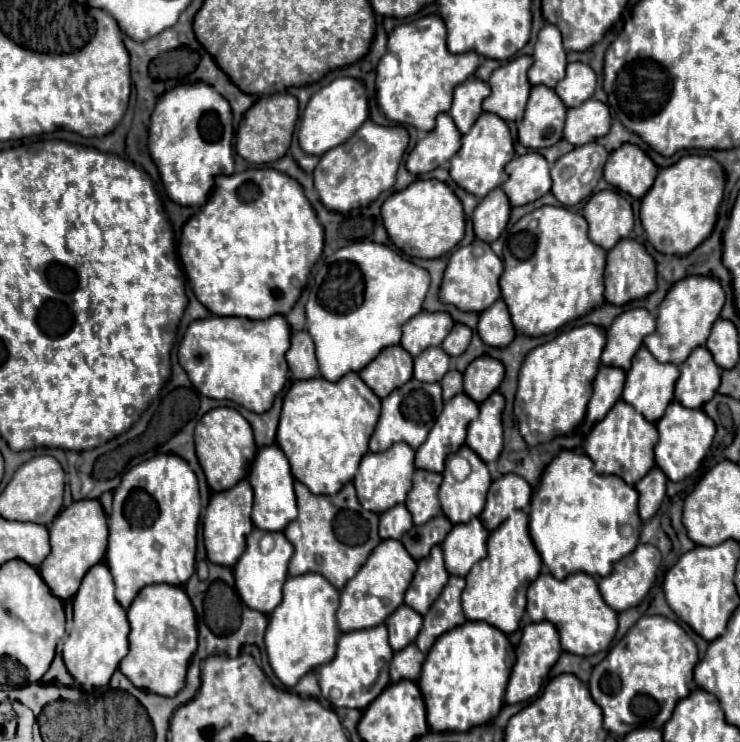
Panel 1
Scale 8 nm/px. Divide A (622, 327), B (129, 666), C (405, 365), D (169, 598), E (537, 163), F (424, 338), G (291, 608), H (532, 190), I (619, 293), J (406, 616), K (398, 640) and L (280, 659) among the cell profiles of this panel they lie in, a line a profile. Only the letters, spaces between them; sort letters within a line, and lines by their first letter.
A
B D
C
E H
F
G L
I
J K

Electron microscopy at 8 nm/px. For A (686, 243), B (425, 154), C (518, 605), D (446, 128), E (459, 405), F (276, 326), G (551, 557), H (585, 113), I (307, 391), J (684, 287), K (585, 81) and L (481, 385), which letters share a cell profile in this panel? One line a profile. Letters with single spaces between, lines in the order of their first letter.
A
B D
C
E
F
G
H
I
J
K
L

